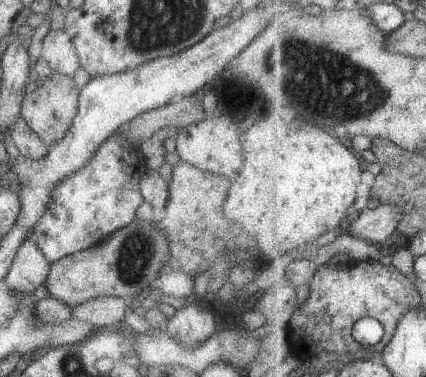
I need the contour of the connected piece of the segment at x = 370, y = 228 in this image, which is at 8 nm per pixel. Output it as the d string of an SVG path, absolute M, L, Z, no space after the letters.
M378 205L375 209L364 209L355 221L347 228L348 234L353 237L379 244L388 240L402 220L404 209L399 205Z

